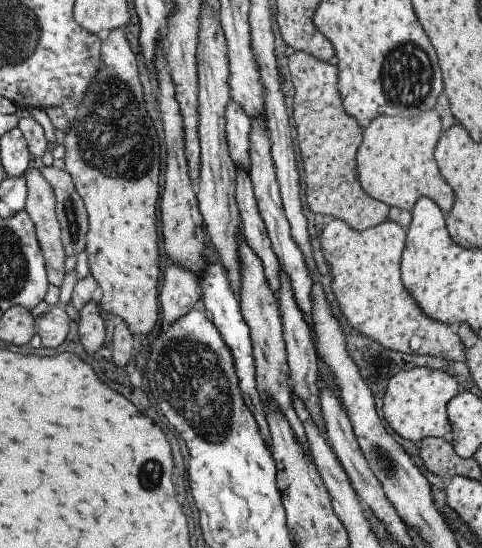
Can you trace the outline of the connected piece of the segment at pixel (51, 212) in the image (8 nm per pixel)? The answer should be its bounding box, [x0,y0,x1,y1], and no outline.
[22,168,66,288]

